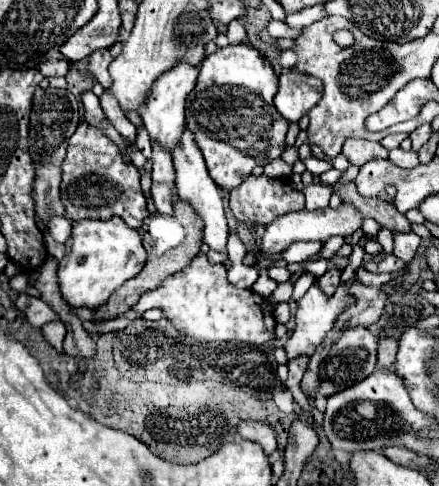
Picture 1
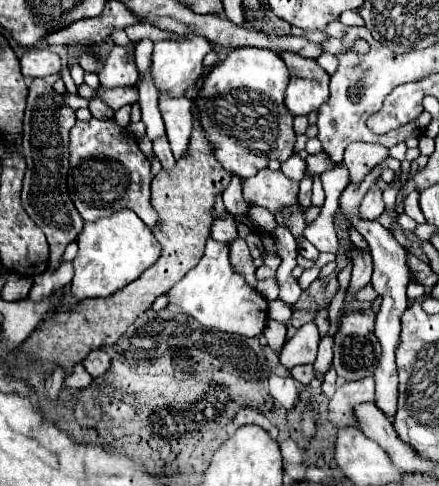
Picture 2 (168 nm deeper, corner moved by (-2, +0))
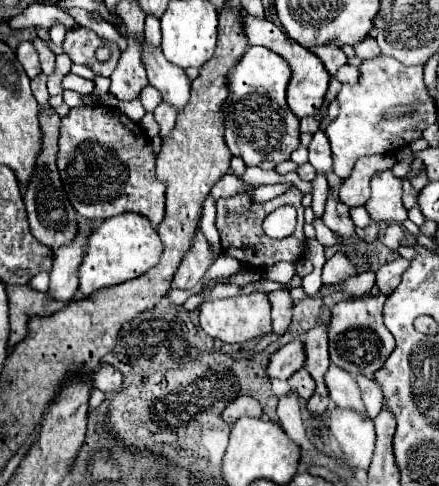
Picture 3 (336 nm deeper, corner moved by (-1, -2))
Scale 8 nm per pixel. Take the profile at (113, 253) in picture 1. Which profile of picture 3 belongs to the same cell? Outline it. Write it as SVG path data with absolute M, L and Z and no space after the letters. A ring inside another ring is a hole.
M135 212L107 218L89 238L89 250L79 268L79 290L89 296L99 288L115 286L149 272L161 258L163 244L151 222Z

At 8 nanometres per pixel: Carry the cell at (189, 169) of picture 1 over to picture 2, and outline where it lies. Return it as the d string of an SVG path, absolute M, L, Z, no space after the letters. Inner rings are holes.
M188 96L182 98L160 98L160 112L166 124L166 136L176 160L184 158L188 152L192 136L192 102Z

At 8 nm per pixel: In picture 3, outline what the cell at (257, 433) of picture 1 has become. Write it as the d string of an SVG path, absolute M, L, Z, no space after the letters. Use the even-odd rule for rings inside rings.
M239 396L235 398L233 402L227 404L225 412L221 414L221 418L227 422L227 424L233 424L235 420L243 418L243 416L253 416L253 418L259 418L263 412L261 412L261 406L255 398L251 396Z

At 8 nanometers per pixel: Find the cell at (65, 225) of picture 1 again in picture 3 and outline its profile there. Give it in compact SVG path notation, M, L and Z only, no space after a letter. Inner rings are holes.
M39 272L37 276L33 276L27 284L29 288L37 290L37 292L47 292L49 290L49 274L47 272Z

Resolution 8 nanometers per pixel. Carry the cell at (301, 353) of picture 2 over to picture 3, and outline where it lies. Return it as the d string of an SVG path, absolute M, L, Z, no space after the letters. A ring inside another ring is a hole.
M291 340L287 346L277 350L267 364L267 376L271 380L287 380L305 364L305 348L301 348L301 340Z

